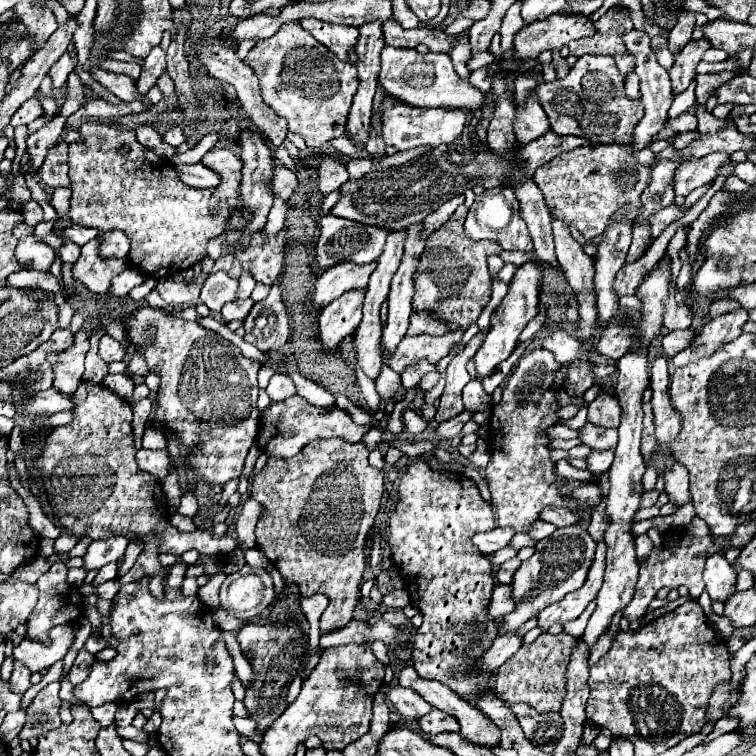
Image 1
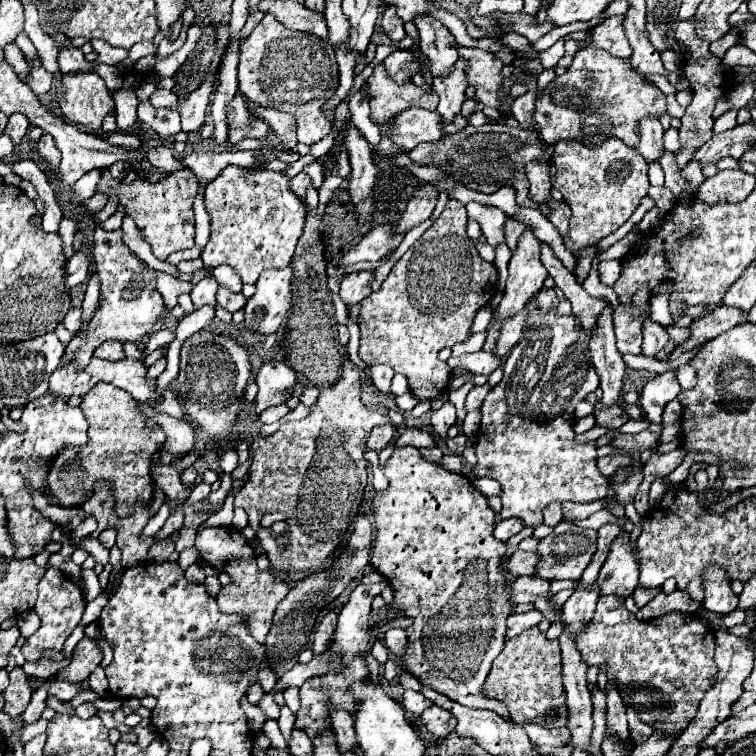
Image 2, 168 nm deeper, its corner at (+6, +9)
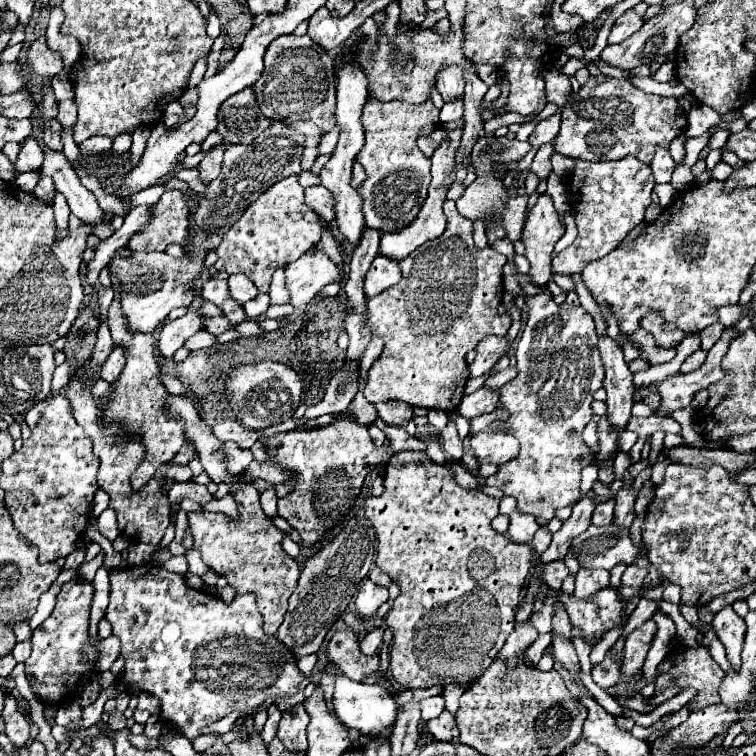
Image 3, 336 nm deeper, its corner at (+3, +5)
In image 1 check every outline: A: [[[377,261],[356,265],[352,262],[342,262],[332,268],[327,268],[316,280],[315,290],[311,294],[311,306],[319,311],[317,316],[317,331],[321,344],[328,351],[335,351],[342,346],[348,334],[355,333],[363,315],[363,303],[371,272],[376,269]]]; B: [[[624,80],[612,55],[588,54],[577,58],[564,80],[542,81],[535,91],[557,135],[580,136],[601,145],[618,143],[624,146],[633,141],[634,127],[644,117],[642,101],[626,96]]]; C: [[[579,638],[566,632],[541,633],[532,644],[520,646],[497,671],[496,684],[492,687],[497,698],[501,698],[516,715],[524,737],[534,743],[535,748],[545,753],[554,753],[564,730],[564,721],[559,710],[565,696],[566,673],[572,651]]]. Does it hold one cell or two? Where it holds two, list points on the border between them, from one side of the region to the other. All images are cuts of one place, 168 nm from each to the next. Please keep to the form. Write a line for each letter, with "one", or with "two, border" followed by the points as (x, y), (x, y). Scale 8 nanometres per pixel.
A: two, border (364, 289), (361, 287), (348, 289), (319, 311)
B: one
C: two, border (506, 704), (508, 702), (525, 702), (541, 712), (558, 711)

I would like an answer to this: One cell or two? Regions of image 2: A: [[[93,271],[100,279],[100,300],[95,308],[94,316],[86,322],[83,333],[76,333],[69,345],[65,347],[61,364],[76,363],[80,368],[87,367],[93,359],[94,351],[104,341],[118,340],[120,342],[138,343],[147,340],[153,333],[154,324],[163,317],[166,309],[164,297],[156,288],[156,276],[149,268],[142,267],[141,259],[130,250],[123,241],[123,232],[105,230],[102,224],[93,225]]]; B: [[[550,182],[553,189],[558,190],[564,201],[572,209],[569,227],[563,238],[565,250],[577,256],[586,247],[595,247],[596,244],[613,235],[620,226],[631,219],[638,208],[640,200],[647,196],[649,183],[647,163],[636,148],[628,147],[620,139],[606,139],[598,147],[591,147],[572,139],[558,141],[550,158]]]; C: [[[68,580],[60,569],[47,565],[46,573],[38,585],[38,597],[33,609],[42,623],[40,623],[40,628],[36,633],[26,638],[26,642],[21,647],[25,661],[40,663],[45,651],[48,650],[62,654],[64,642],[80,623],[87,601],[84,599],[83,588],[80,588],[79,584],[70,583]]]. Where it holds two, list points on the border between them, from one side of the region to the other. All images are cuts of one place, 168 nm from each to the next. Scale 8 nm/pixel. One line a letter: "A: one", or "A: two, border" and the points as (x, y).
A: one
B: one
C: one

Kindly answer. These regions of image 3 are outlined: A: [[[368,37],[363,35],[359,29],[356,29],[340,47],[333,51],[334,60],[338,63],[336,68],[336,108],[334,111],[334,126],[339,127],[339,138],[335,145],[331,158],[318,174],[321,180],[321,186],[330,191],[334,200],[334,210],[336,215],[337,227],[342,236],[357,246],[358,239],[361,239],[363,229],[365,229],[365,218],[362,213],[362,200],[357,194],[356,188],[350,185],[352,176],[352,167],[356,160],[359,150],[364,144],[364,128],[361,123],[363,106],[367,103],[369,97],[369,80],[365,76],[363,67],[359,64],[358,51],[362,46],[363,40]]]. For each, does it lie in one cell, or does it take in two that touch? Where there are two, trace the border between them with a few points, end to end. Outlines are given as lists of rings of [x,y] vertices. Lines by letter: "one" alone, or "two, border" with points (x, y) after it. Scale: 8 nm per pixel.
A: one

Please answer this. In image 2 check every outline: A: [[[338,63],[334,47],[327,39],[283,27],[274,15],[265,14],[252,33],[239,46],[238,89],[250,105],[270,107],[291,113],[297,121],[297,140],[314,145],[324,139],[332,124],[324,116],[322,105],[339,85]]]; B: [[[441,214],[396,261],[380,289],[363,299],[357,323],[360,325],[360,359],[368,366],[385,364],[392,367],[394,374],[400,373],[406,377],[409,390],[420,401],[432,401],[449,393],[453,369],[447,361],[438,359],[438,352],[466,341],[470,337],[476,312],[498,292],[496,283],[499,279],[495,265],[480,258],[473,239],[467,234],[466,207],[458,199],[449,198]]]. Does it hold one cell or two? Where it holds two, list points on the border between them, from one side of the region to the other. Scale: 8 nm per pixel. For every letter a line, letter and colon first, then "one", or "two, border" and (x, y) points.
A: one
B: one

